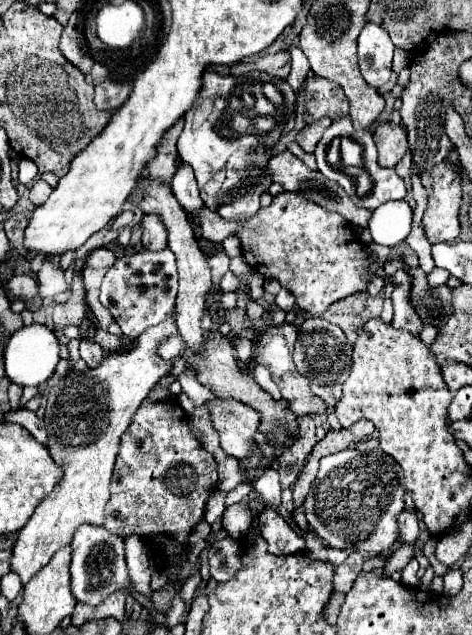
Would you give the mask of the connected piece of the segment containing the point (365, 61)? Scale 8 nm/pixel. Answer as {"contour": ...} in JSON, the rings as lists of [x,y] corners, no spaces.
{"contour":[[[368,22],[358,36],[358,62],[364,80],[380,88],[388,82],[392,72],[394,44],[382,26]]]}

